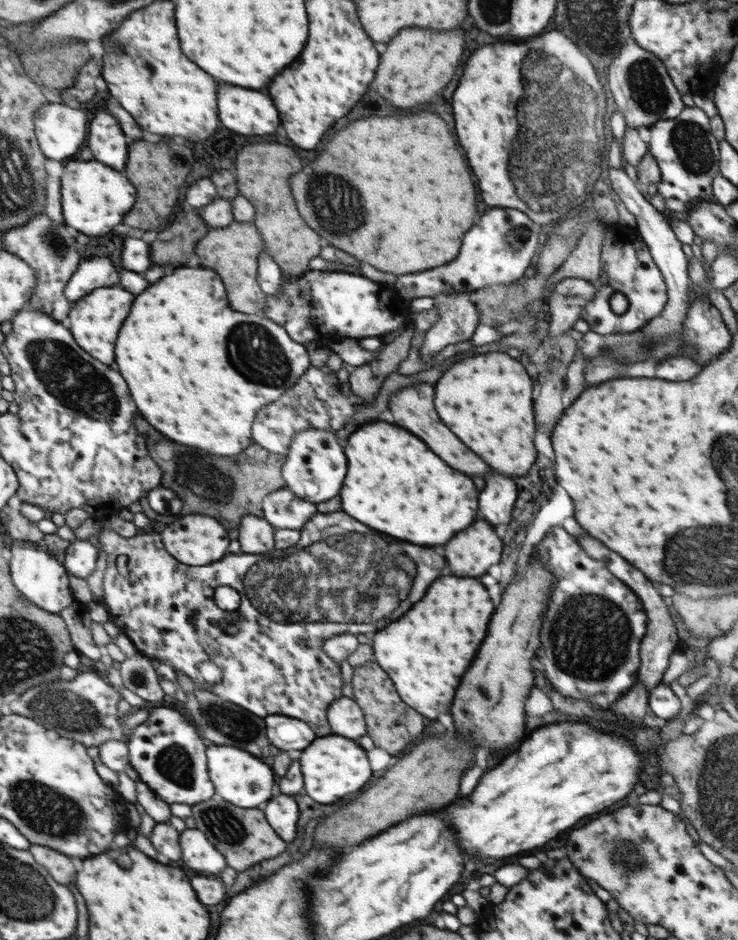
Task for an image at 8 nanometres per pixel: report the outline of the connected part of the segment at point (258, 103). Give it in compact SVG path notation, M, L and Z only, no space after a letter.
M231 84L219 92L219 112L229 130L247 136L273 134L281 126L281 114L271 96Z

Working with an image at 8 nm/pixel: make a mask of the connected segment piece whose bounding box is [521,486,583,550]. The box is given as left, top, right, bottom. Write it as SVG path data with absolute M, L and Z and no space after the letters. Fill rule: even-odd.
M557 486L555 492L553 492L553 496L545 504L542 504L536 512L532 525L526 532L521 548L526 550L537 544L543 534L549 528L553 528L553 526L563 527L565 532L578 539L583 530L579 528L579 524L573 520L571 514L573 514L573 502L571 502L571 498Z

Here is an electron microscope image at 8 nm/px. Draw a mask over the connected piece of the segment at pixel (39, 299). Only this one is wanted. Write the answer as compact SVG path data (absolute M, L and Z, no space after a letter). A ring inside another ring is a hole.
M41 214L41 216L35 216L29 224L7 232L2 237L2 241L5 250L20 256L37 272L38 285L28 308L48 313L57 321L69 317L74 305L65 294L65 289L72 280L71 276L75 274L75 270L79 268L79 264L83 260L75 246L75 240L71 240L69 230L65 226L55 226L51 222L51 218ZM55 238L57 238L57 248L55 248Z

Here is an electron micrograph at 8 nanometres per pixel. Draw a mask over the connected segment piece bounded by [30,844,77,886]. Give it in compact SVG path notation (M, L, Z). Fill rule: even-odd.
M32 844L30 851L34 854L39 864L45 866L51 876L61 882L61 884L71 884L75 874L77 874L77 868L73 864L70 856L63 854L62 852L57 852L53 848L47 848L47 846L41 846L40 844Z

